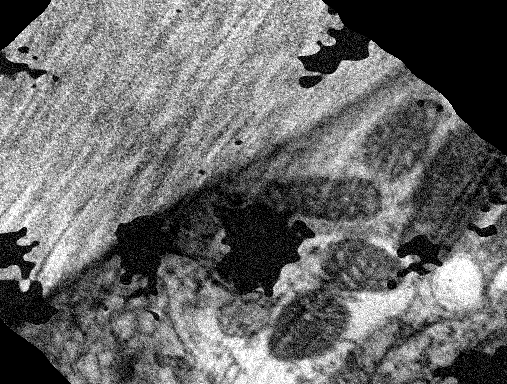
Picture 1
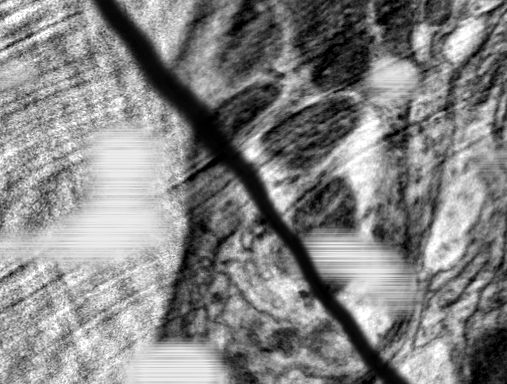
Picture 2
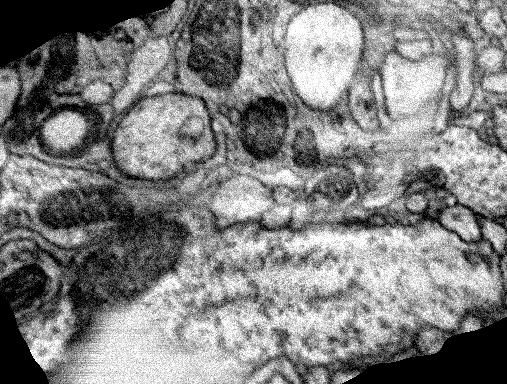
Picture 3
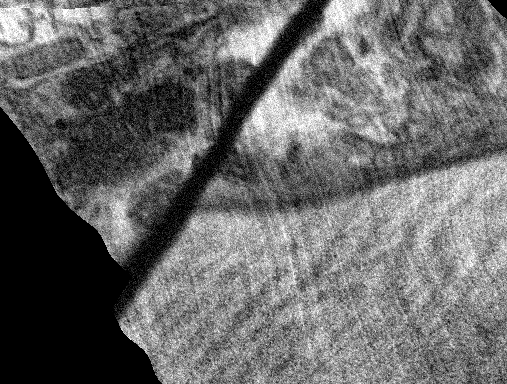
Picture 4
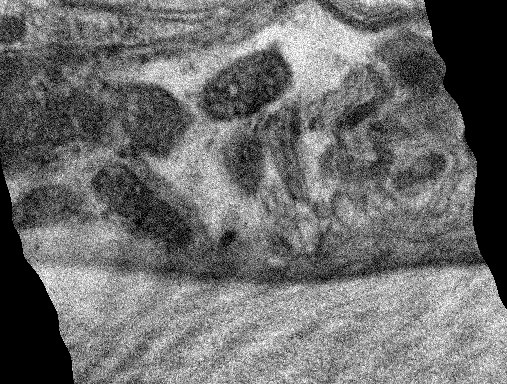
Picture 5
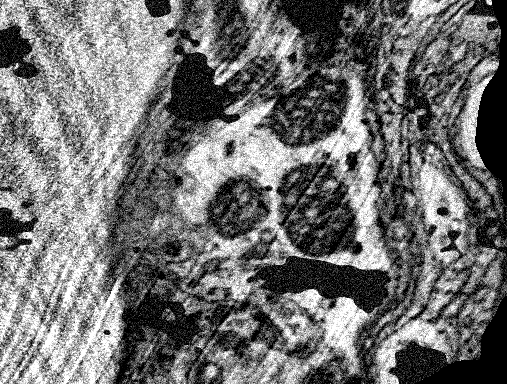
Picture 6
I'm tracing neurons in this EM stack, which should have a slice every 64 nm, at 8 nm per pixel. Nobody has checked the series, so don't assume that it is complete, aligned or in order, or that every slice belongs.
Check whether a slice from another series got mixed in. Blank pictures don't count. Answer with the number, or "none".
3

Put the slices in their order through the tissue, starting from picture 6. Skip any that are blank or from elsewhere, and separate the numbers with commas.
6, 5, 4, 2, 1

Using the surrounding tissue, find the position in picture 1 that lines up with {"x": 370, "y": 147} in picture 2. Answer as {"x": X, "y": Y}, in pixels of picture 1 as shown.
{"x": 383, "y": 314}

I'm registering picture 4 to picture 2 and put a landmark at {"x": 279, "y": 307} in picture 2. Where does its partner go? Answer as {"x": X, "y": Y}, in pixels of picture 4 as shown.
{"x": 390, "y": 65}

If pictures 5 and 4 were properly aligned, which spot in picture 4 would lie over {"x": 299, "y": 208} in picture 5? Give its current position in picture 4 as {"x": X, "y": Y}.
{"x": 369, "y": 108}

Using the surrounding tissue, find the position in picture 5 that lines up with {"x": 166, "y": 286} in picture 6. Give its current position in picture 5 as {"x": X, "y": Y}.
{"x": 328, "y": 241}

